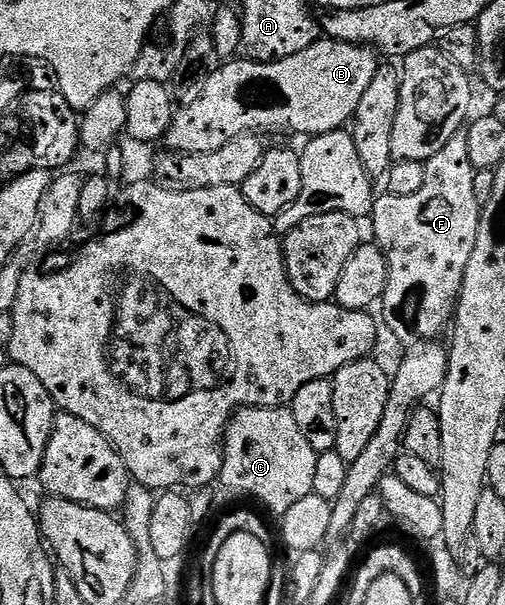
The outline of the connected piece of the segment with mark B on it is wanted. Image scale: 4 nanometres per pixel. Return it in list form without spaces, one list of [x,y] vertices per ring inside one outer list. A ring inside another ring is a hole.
[[[330,39],[314,41],[305,51],[280,61],[239,60],[212,68],[193,103],[172,116],[165,136],[168,150],[182,154],[217,151],[241,135],[263,131],[259,129],[306,135],[343,129],[354,118],[357,103],[381,64],[374,49]]]

